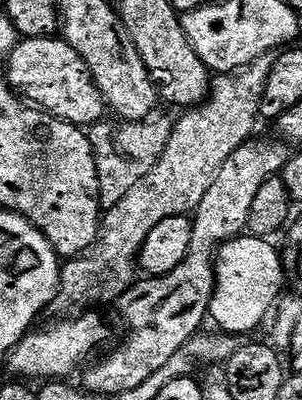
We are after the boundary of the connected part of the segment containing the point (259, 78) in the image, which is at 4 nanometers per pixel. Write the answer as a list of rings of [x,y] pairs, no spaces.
[[[257,59],[237,71],[219,74],[213,80],[205,103],[199,103],[175,122],[172,137],[160,161],[116,205],[101,216],[98,240],[83,254],[67,259],[60,267],[60,286],[52,304],[55,316],[85,313],[117,304],[122,294],[136,281],[136,260],[148,233],[168,217],[189,216],[204,201],[204,193],[216,181],[220,165],[249,143],[255,134],[254,126],[260,123],[260,104],[264,85],[274,59]]]

